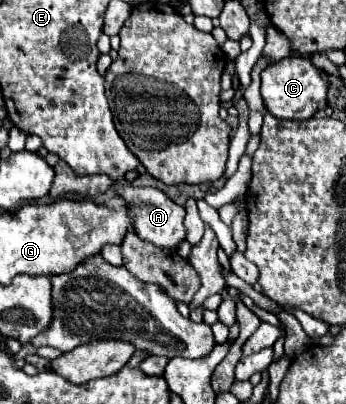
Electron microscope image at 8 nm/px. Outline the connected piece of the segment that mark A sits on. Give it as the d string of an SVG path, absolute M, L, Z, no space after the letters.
M127 180L113 182L111 188L117 190L117 196L125 200L129 216L133 218L133 230L141 240L147 240L159 248L177 248L177 244L185 240L185 226L183 226L185 208L175 204L165 192L161 192L159 188L139 188Z

